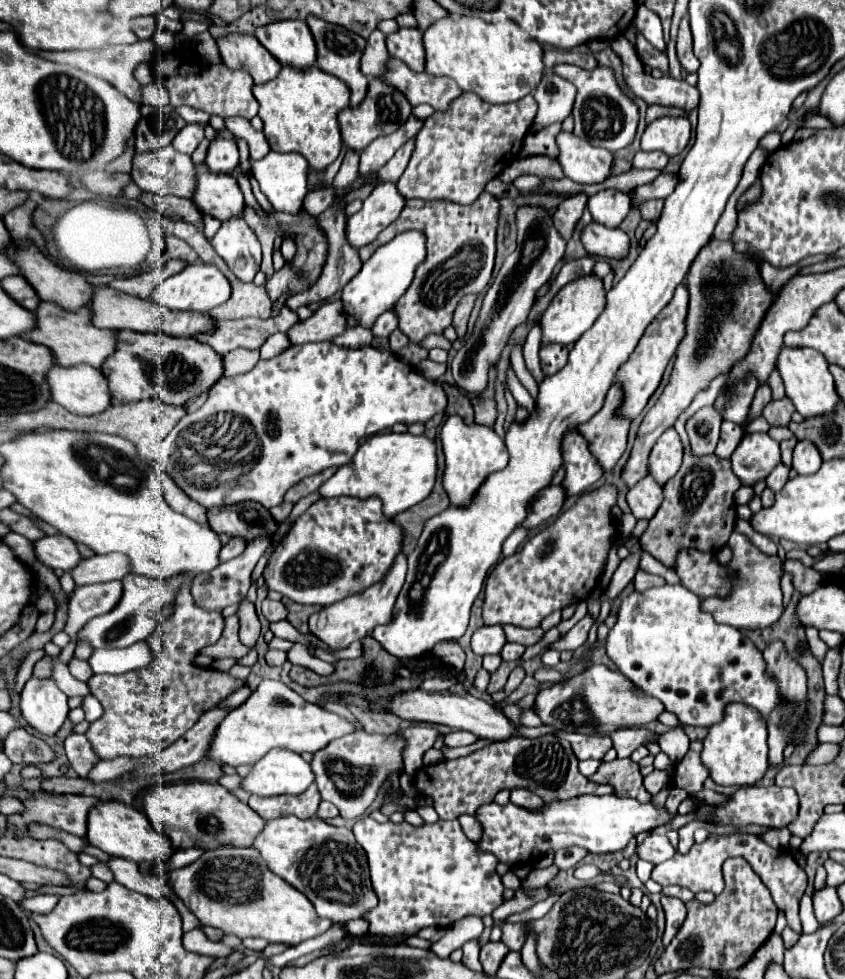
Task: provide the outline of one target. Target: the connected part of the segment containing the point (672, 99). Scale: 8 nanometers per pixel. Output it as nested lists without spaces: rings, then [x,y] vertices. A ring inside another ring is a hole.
[[[624,36],[612,40],[612,48],[622,58],[624,80],[638,98],[646,100],[648,104],[684,108],[686,114],[690,114],[692,110],[698,108],[700,92],[694,86],[690,86],[688,82],[674,80],[670,76],[662,76],[656,80],[650,74],[644,74],[642,62],[638,60],[634,48],[630,46],[630,42]]]

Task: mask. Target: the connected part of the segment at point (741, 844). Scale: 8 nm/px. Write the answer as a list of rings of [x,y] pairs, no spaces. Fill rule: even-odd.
[[[734,832],[734,834],[708,834],[708,838],[702,844],[694,844],[688,854],[676,852],[674,858],[658,864],[652,872],[652,880],[656,880],[662,886],[676,884],[676,886],[686,886],[692,892],[708,890],[712,894],[720,894],[724,890],[724,878],[722,878],[722,864],[724,860],[732,856],[742,856],[752,870],[760,876],[764,886],[772,892],[772,898],[778,908],[786,912],[788,926],[796,932],[802,932],[800,918],[798,918],[798,904],[800,898],[806,890],[806,872],[796,864],[792,854],[784,848],[772,848],[768,846],[758,834],[748,834],[748,832]]]

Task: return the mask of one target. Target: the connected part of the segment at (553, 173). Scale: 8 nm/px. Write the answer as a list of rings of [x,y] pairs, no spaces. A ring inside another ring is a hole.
[[[530,156],[514,160],[508,168],[504,168],[504,172],[498,178],[504,184],[512,184],[522,174],[534,174],[540,178],[564,178],[560,162],[556,158],[546,158],[546,156]]]

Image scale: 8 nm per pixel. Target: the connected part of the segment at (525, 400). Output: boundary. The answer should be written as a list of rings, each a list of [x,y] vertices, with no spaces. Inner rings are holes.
[[[510,370],[508,372],[508,390],[512,392],[512,396],[516,398],[516,402],[520,404],[520,406],[524,406],[528,412],[532,410],[532,398],[530,398],[530,394],[528,394],[528,390],[518,382],[518,378],[514,376],[514,372]]]

